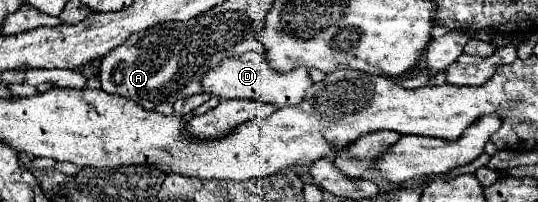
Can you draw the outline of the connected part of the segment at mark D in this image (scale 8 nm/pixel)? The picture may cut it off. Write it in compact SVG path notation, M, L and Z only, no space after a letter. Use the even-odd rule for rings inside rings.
M245 52L235 58L223 60L219 66L211 68L201 76L201 88L207 94L221 96L223 100L229 98L253 98L261 102L269 102L275 106L289 106L289 104L299 104L303 100L305 90L311 86L309 80L309 70L307 68L295 68L291 72L275 72L269 68L265 52Z

